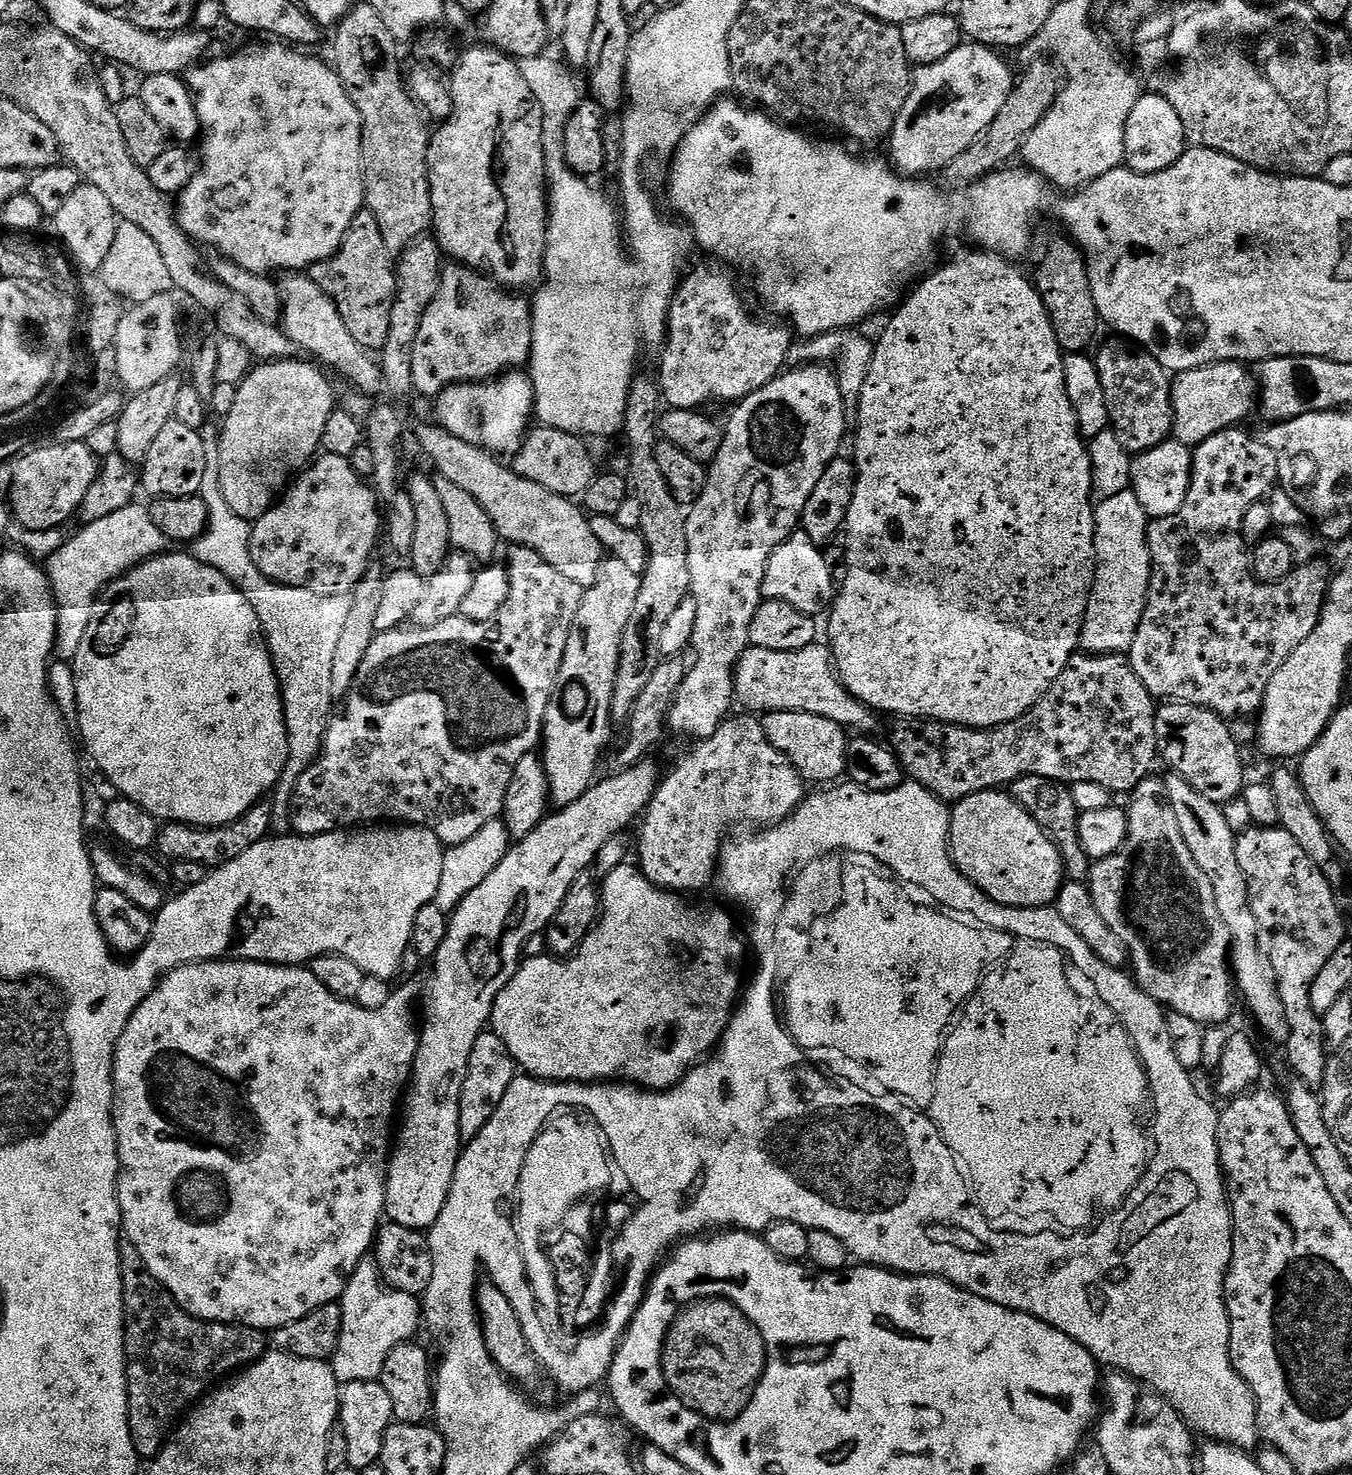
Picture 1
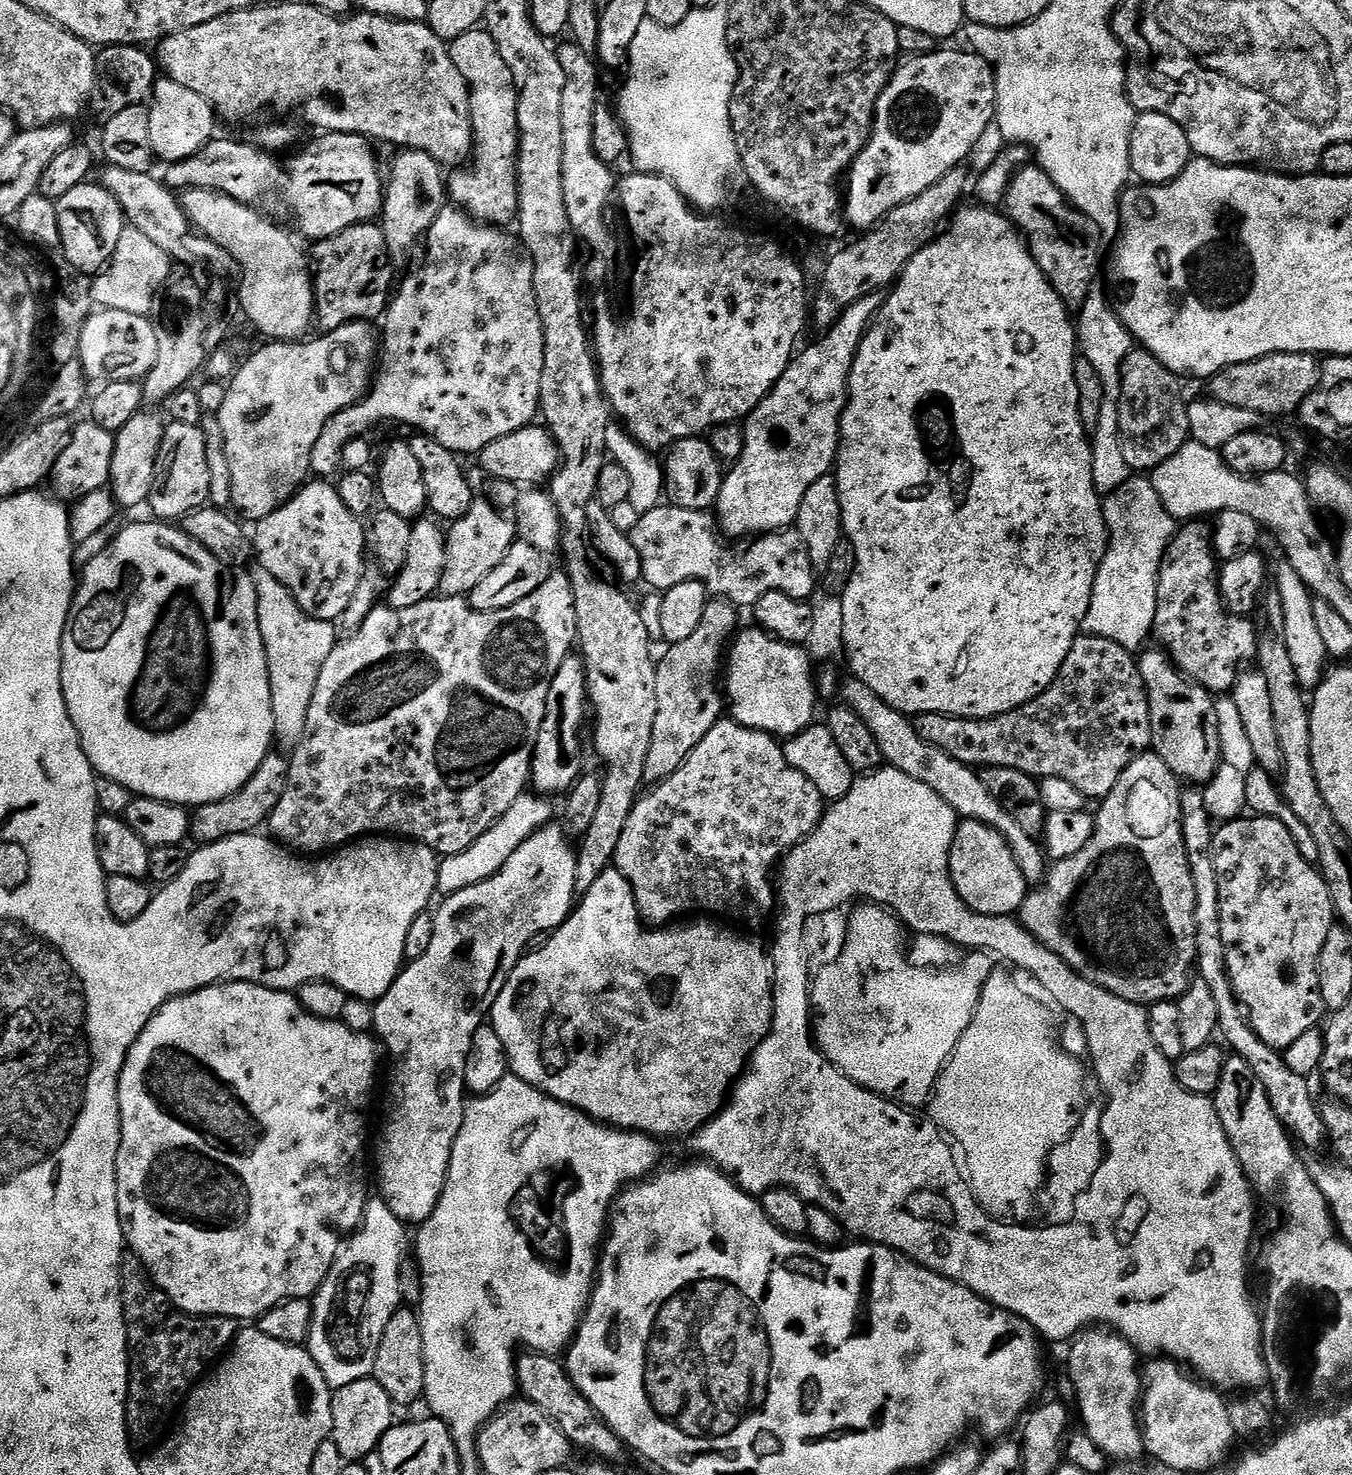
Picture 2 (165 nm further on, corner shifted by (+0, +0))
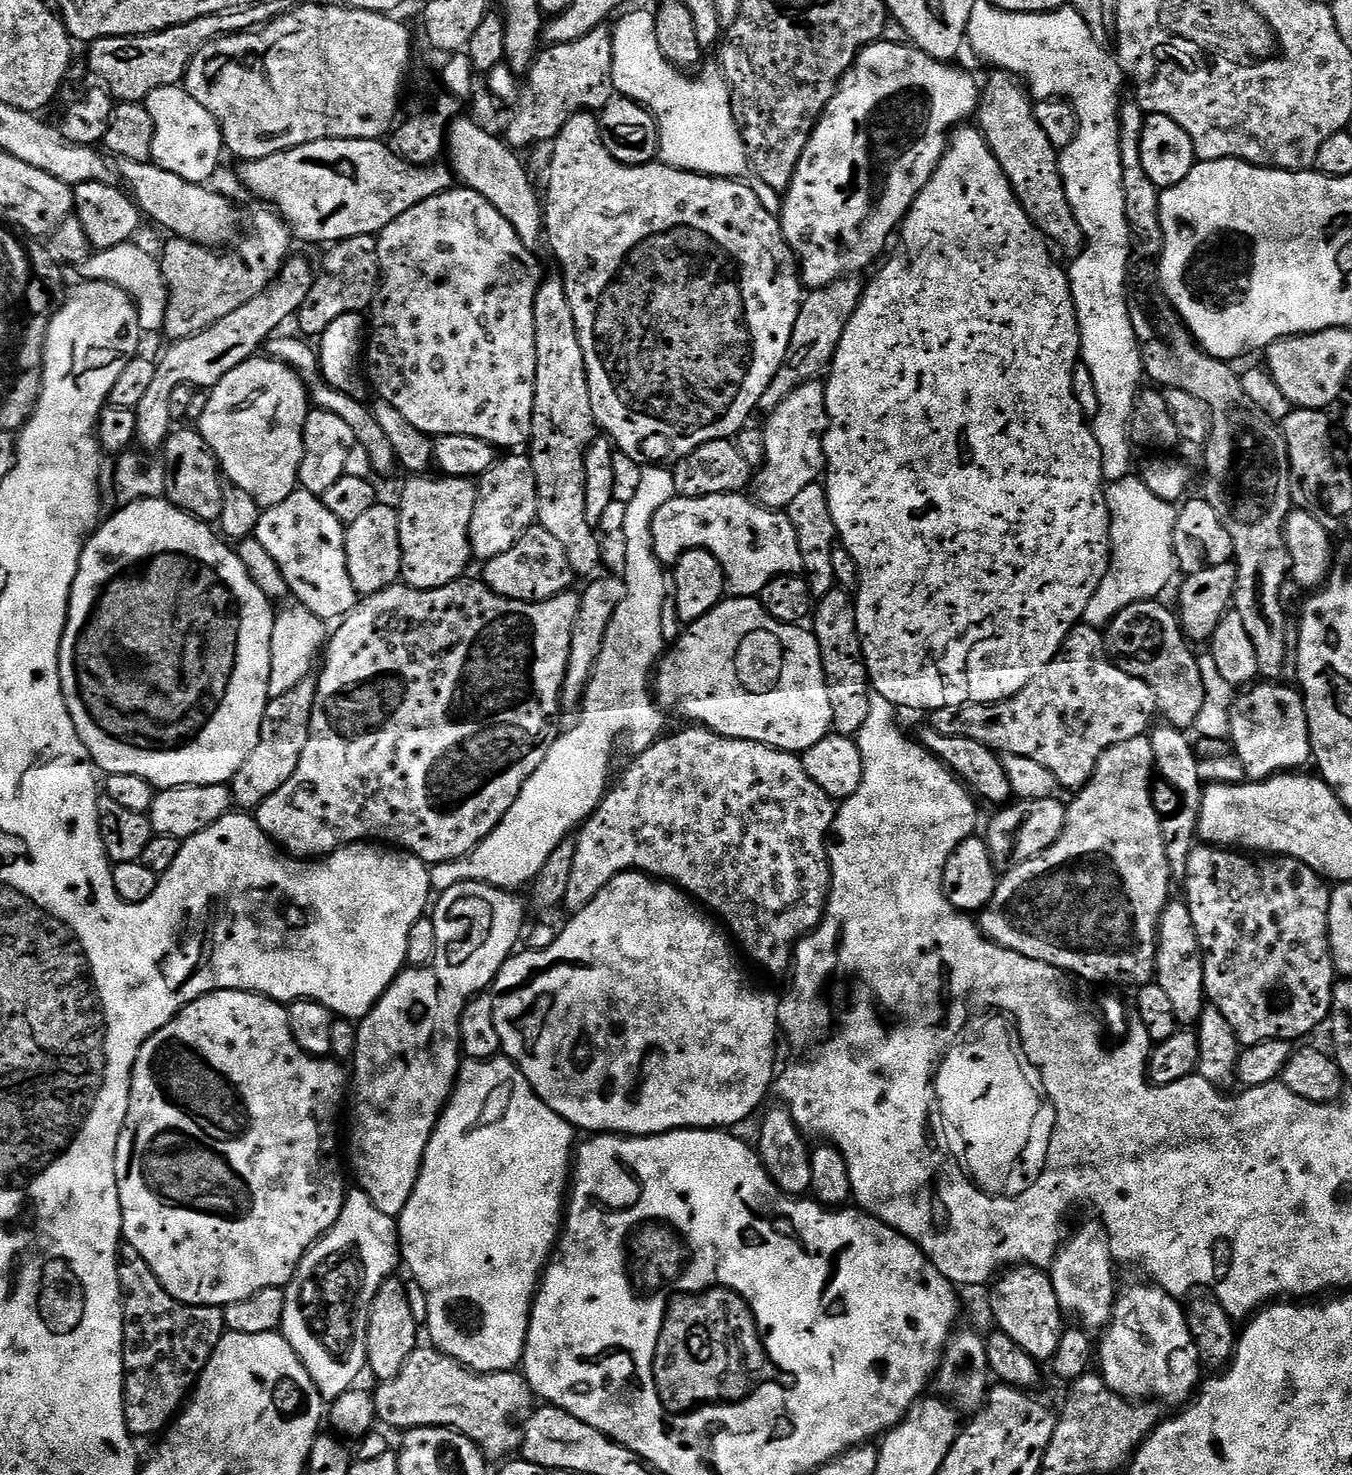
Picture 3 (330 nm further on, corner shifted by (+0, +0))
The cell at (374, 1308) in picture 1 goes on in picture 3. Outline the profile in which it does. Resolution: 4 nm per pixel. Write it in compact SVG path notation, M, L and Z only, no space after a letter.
M359 1190L349 1191L344 1198L342 1214L338 1222L329 1230L328 1235L320 1237L320 1248L312 1252L312 1256L305 1256L307 1260L317 1260L328 1252L336 1252L336 1248L342 1246L354 1246L354 1254L362 1261L360 1267L360 1285L358 1294L352 1297L352 1314L350 1317L350 1347L341 1351L339 1355L333 1349L327 1348L312 1341L312 1336L308 1336L308 1328L304 1328L304 1320L300 1320L300 1312L296 1312L296 1296L292 1300L284 1300L284 1312L280 1315L280 1328L284 1339L290 1342L290 1346L298 1354L298 1358L306 1366L314 1386L320 1391L325 1401L331 1402L339 1398L348 1389L351 1389L356 1379L360 1376L360 1371L365 1371L368 1355L366 1354L366 1330L368 1329L367 1310L372 1304L374 1294L382 1286L382 1282L388 1280L396 1268L396 1263L401 1263L400 1237L398 1235L398 1224L395 1219L370 1202L370 1198L365 1192Z

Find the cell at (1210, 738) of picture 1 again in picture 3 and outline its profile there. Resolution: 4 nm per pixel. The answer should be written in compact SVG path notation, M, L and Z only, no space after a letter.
M1143 600L1126 606L1126 610L1109 622L1104 632L1104 646L1119 668L1134 678L1142 678L1142 682L1154 690L1157 713L1175 728L1188 730L1202 711L1202 670L1197 653L1192 653L1193 645L1180 627L1177 613L1160 603L1164 602Z

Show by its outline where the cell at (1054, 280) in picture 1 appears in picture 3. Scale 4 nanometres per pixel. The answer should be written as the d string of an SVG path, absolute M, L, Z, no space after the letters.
M996 70L991 74L993 76L988 80L988 88L986 84L983 89L978 109L978 127L984 136L984 141L990 145L993 154L998 158L998 166L1002 166L1006 178L1012 183L1012 189L1022 210L1026 210L1030 222L1034 222L1036 229L1044 235L1044 239L1055 245L1057 249L1060 247L1072 252L1071 254L1079 253L1085 247L1084 235L1074 218L1074 210L1070 210L1070 202L1066 198L1058 149L1050 142L1050 138L1046 138L1046 130L1042 130L1038 122L1033 97L1027 87L1009 72Z

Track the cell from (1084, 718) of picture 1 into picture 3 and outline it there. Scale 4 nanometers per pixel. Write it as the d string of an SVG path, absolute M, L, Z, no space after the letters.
M1077 626L1064 639L1060 653L1034 679L1026 682L1018 694L997 704L942 706L930 713L930 727L938 730L938 734L946 734L946 738L970 738L974 742L982 742L982 746L1004 756L1030 758L1054 773L1061 789L1079 790L1088 785L1098 766L1098 758L1102 758L1110 746L1118 746L1118 742L1130 742L1130 738L1145 735L1153 727L1157 716L1154 690L1150 690L1142 678L1126 674L1126 670L1119 668L1109 658L1104 646L1104 632Z

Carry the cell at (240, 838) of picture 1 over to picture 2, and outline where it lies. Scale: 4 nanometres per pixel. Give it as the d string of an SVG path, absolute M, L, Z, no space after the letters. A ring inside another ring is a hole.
M273 750L258 766L254 778L242 786L234 794L222 798L218 802L199 805L190 816L190 836L197 845L213 844L227 837L249 835L261 829L272 816L274 806L278 806L282 794L286 794L286 778L288 777L289 757ZM280 755L280 756L279 756ZM260 827L261 828L258 828Z

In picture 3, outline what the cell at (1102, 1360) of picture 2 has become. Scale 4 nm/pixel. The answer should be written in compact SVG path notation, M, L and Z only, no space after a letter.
M1099 1219L1084 1220L1060 1245L1050 1265L1050 1277L1061 1310L1069 1317L1077 1316L1079 1323L1089 1330L1103 1330L1108 1326L1116 1305L1116 1272L1108 1231Z

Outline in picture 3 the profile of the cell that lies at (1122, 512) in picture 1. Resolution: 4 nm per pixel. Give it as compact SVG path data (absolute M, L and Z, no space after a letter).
M1136 474L1111 481L1104 489L1104 497L1110 518L1112 559L1082 617L1087 627L1097 630L1107 629L1109 622L1126 610L1126 606L1163 597L1172 575L1178 572L1174 550L1177 505L1158 498L1158 494L1154 494L1154 490L1150 490L1144 479Z

